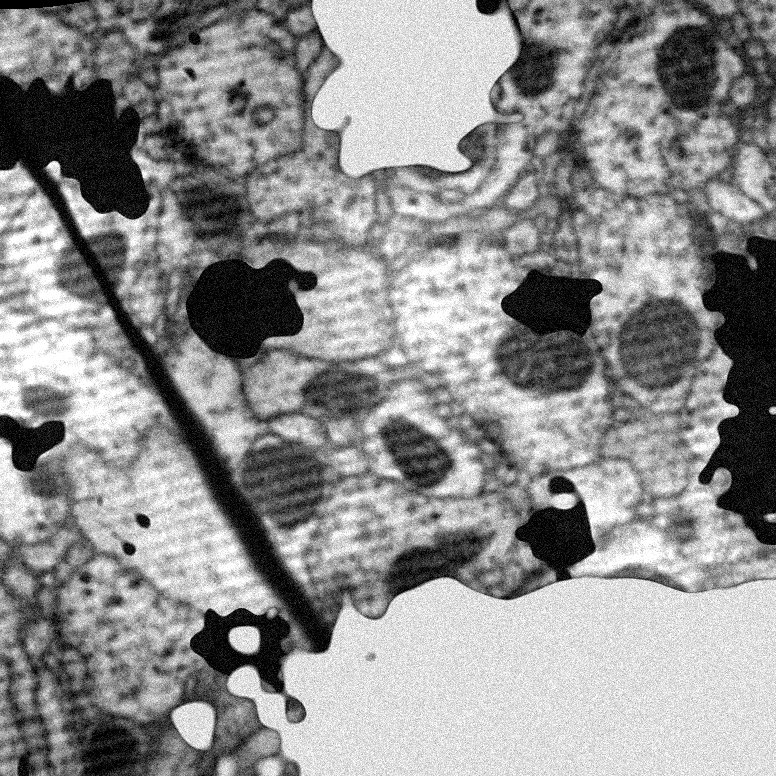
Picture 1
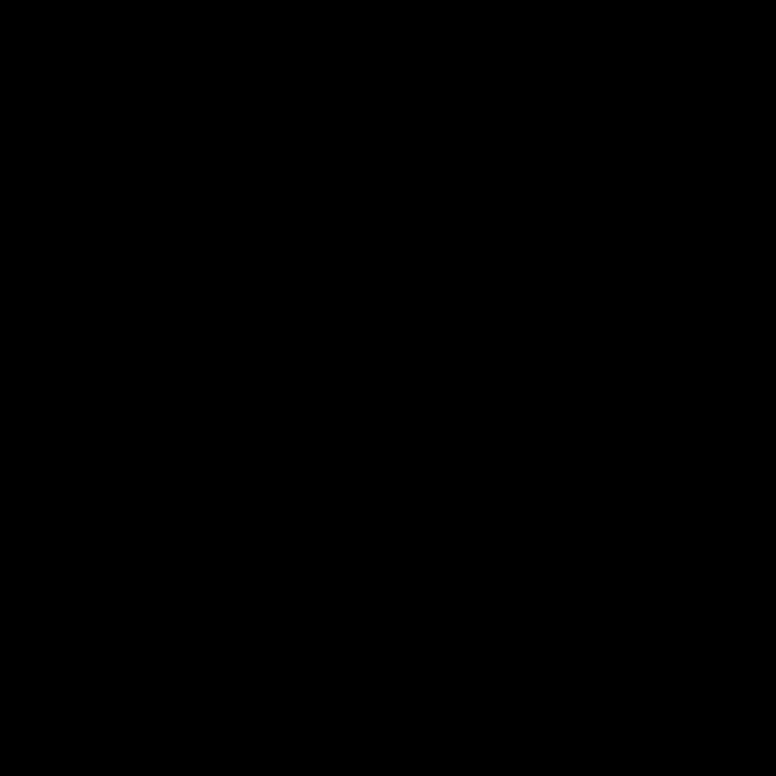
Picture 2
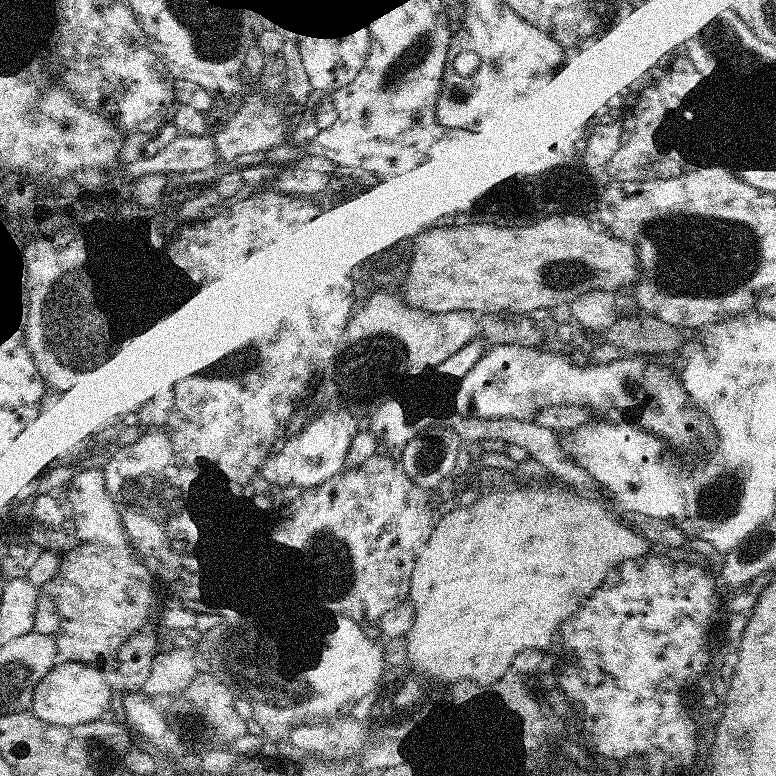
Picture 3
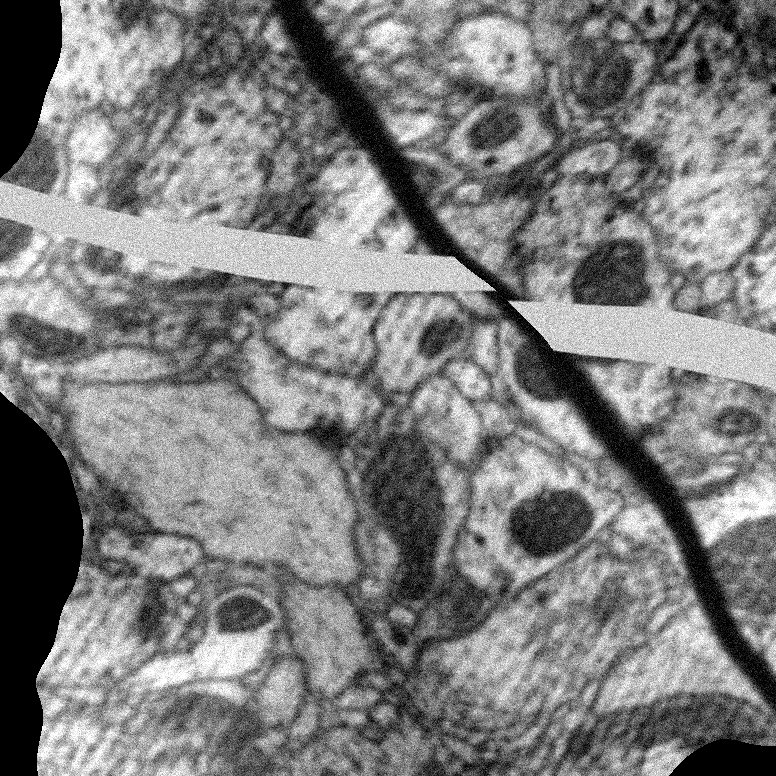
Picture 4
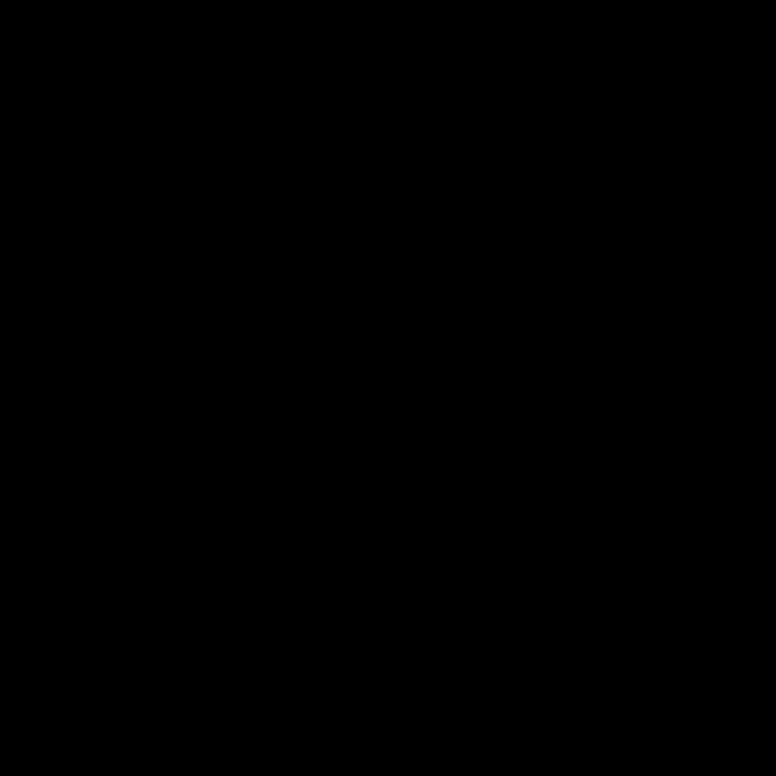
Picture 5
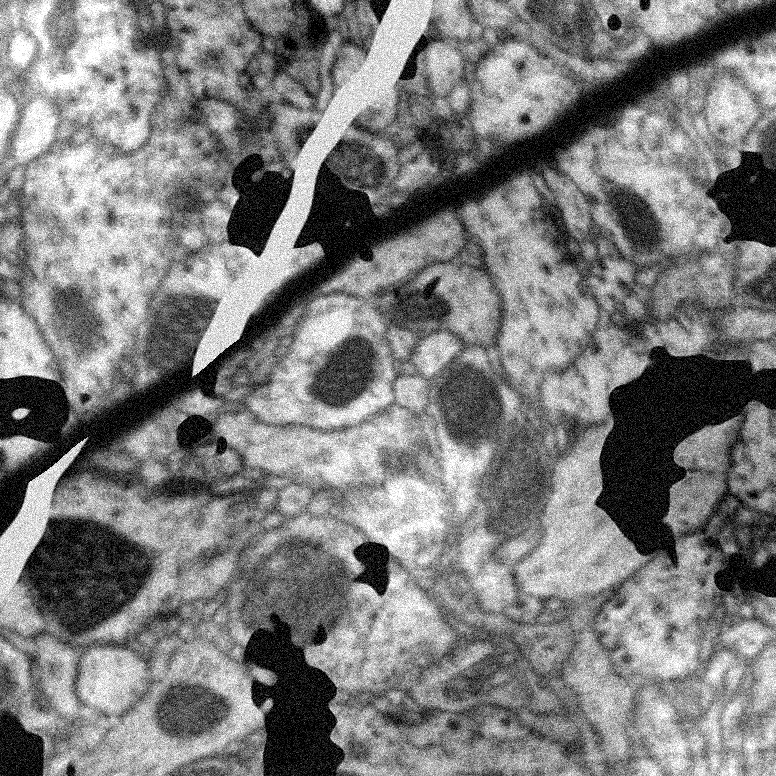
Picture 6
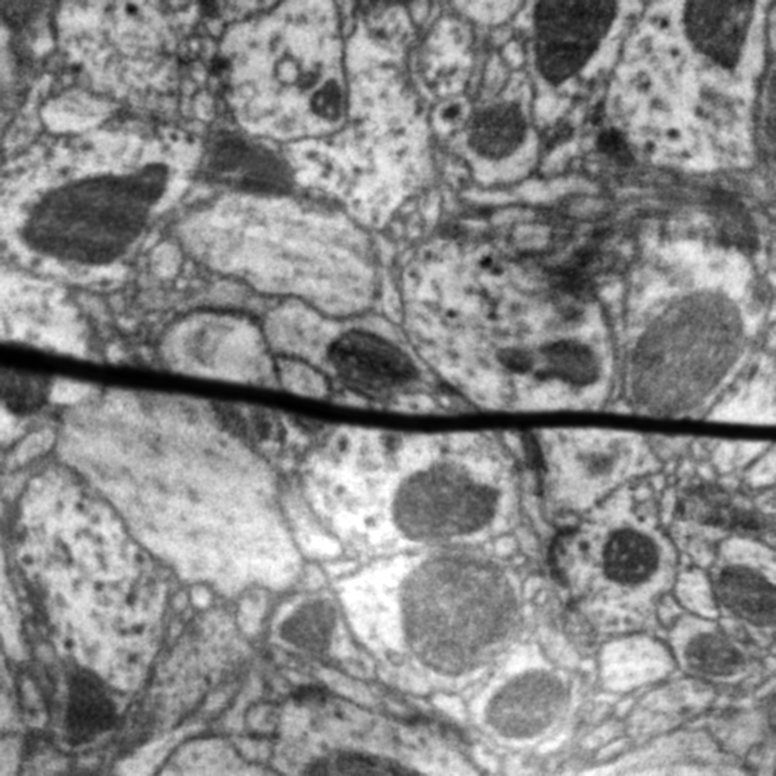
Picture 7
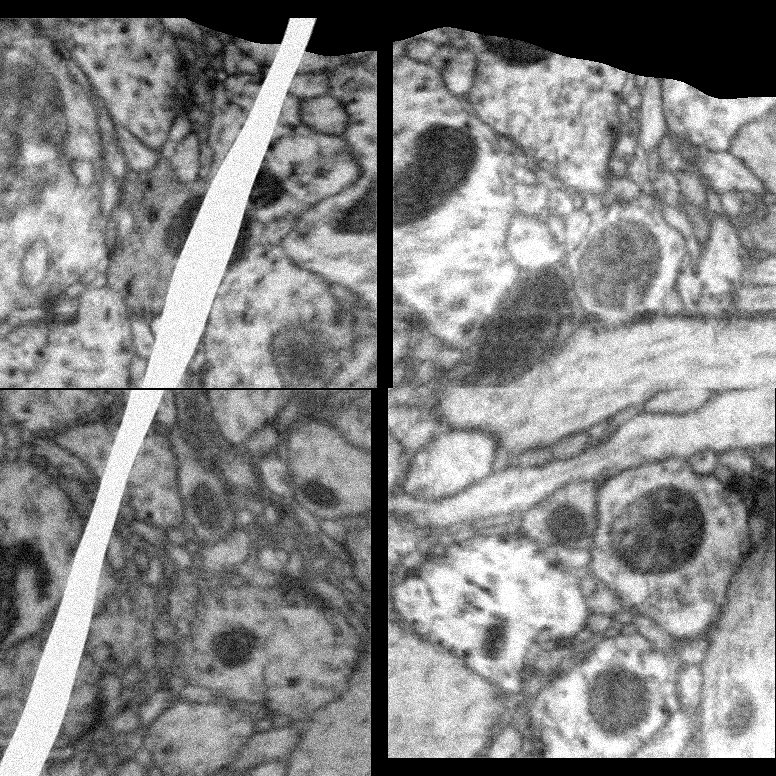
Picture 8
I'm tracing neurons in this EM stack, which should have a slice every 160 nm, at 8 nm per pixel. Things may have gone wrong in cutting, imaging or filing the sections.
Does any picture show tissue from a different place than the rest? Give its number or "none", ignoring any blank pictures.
none

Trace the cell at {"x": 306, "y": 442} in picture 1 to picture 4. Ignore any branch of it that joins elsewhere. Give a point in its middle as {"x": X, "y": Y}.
{"x": 468, "y": 378}

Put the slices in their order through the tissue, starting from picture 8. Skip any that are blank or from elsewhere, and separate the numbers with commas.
8, 3, 7, 1, 6, 4

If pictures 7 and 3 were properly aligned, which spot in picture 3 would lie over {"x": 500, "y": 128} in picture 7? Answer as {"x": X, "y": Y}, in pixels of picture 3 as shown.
{"x": 270, "y": 107}

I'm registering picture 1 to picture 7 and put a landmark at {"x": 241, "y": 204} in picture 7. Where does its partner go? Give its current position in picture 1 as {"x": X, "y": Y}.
{"x": 209, "y": 255}

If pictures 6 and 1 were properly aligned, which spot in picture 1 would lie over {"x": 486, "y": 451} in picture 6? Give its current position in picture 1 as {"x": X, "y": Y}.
{"x": 268, "y": 504}

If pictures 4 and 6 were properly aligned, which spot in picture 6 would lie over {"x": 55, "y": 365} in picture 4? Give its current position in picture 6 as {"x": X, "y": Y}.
{"x": 766, "y": 311}

